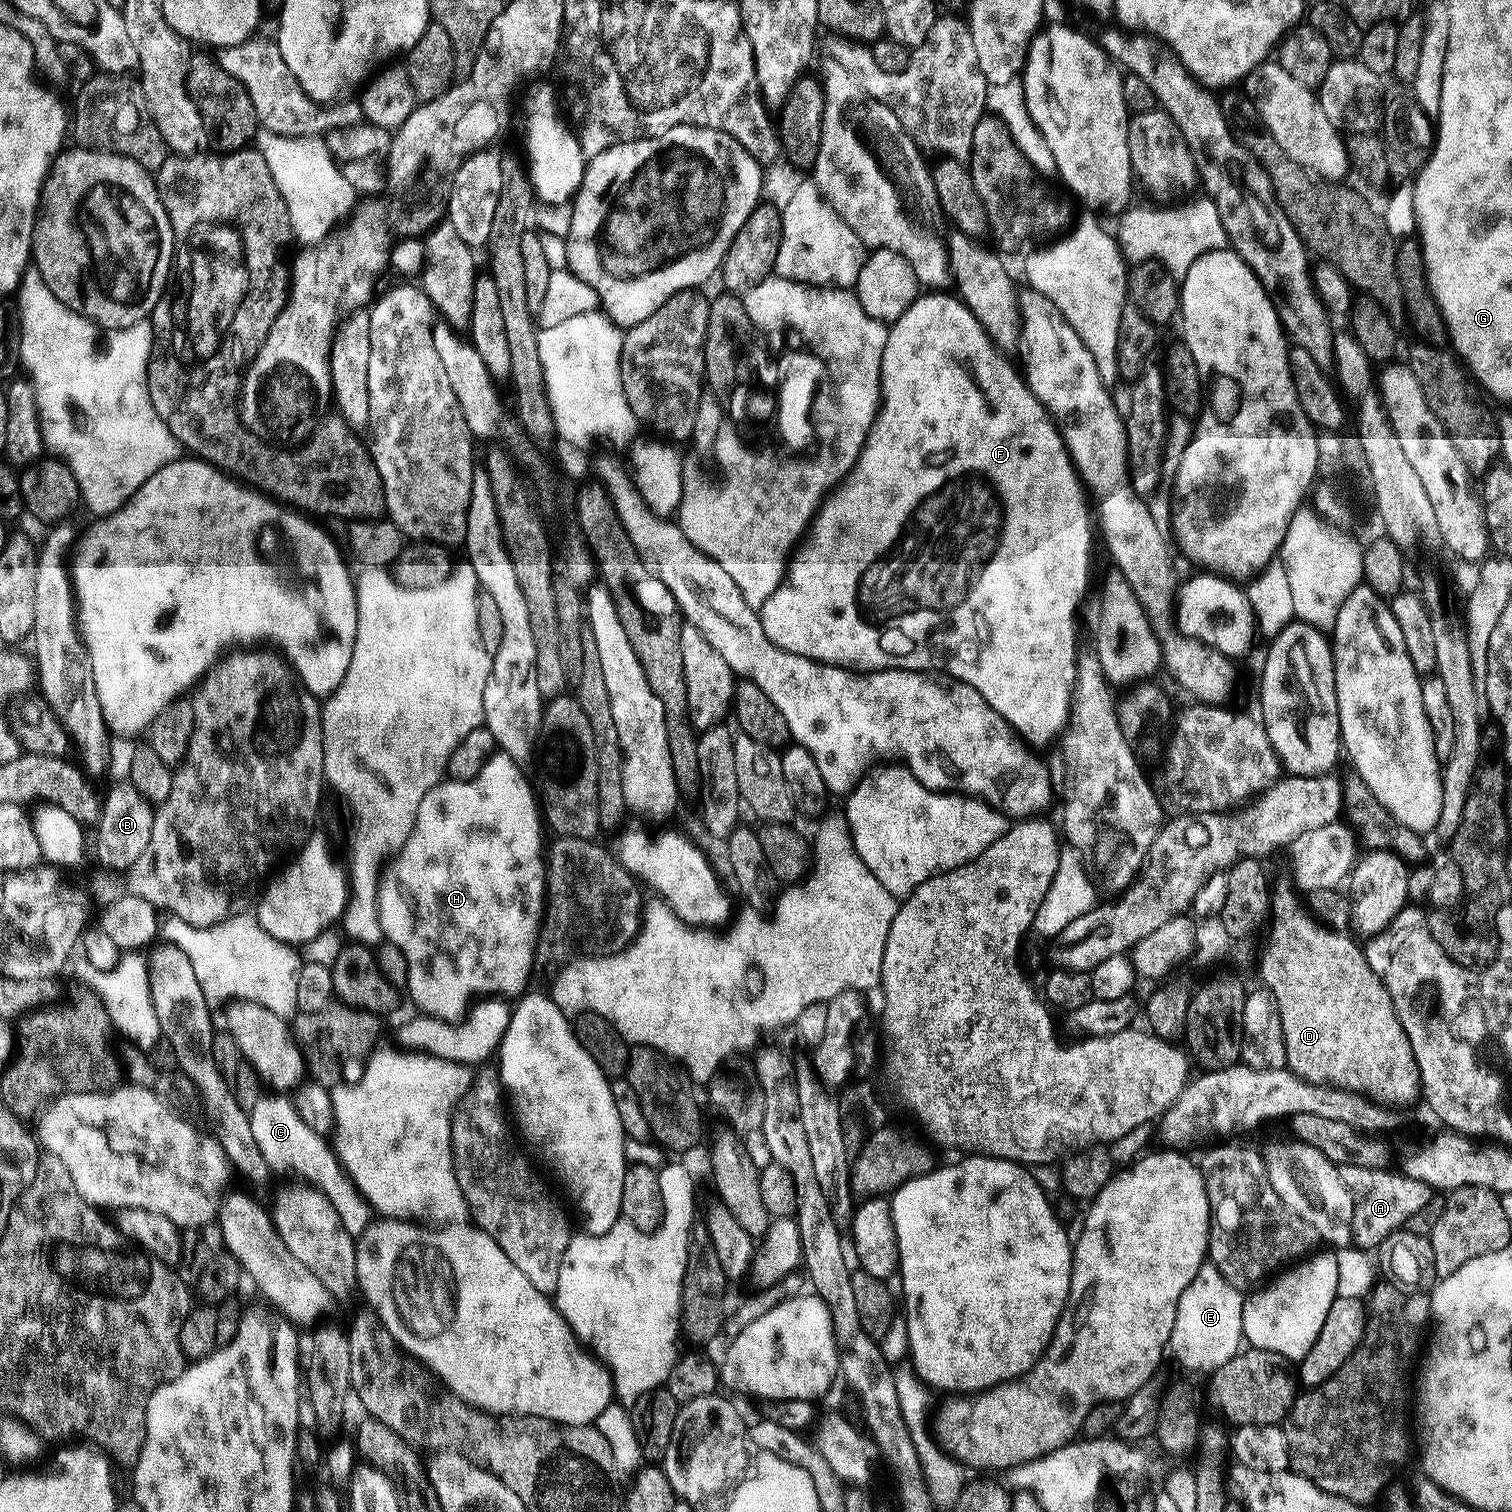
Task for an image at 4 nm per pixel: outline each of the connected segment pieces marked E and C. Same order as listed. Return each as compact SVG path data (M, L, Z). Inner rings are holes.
M1206 1260L1179 1298L1169 1349L1186 1368L1211 1374L1233 1359L1241 1349L1243 1293L1234 1289L1218 1268Z
M282 1094L263 1095L254 1110L249 1113L251 1129L258 1148L271 1169L282 1172L286 1168L297 1172L301 1181L315 1185L328 1196L330 1203L334 1202L361 1202L354 1206L346 1206L342 1222L352 1237L361 1236L370 1223L370 1209L367 1200L361 1196L360 1191L352 1185L347 1172L340 1166L333 1147L329 1141L316 1134L312 1127L307 1126L293 1106L291 1099ZM272 1095L272 1096L268 1096ZM354 1218L358 1222L354 1222Z

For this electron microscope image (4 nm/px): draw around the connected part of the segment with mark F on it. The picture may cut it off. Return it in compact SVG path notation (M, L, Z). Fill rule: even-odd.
M920 294L916 301L907 308L896 320L891 321L886 338L886 350L882 350L882 370L880 371L880 409L874 418L866 442L862 446L860 456L857 457L853 467L842 480L842 486L836 486L827 493L826 499L821 503L810 527L803 537L800 549L797 547L791 553L786 564L786 579L775 588L766 598L766 602L759 608L760 621L764 627L766 638L774 642L779 648L787 648L789 652L816 660L820 664L834 664L838 668L855 670L861 674L876 672L885 668L907 668L909 666L923 666L928 670L940 670L945 668L947 675L954 680L961 680L978 690L986 702L990 702L1002 714L1009 724L1012 725L1025 739L1031 743L1048 744L1052 739L1055 741L1058 734L1063 733L1067 723L1068 705L1070 703L1070 687L1075 680L1075 657L1074 640L1076 638L1076 606L1080 602L1084 585L1088 582L1088 552L1092 548L1092 532L1094 536L1094 524L1088 521L1090 516L1090 504L1084 501L1086 497L1082 481L1076 471L1076 465L1072 463L1072 457L1068 454L1068 448L1064 439L1060 436L1060 430L1056 427L1056 421L1048 415L1048 409L1042 401L1028 388L1028 381L1023 375L1012 376L1016 368L1007 360L1005 353L997 348L994 341L986 334L984 327L974 318L974 314L964 305L964 301L955 295L948 294Z

